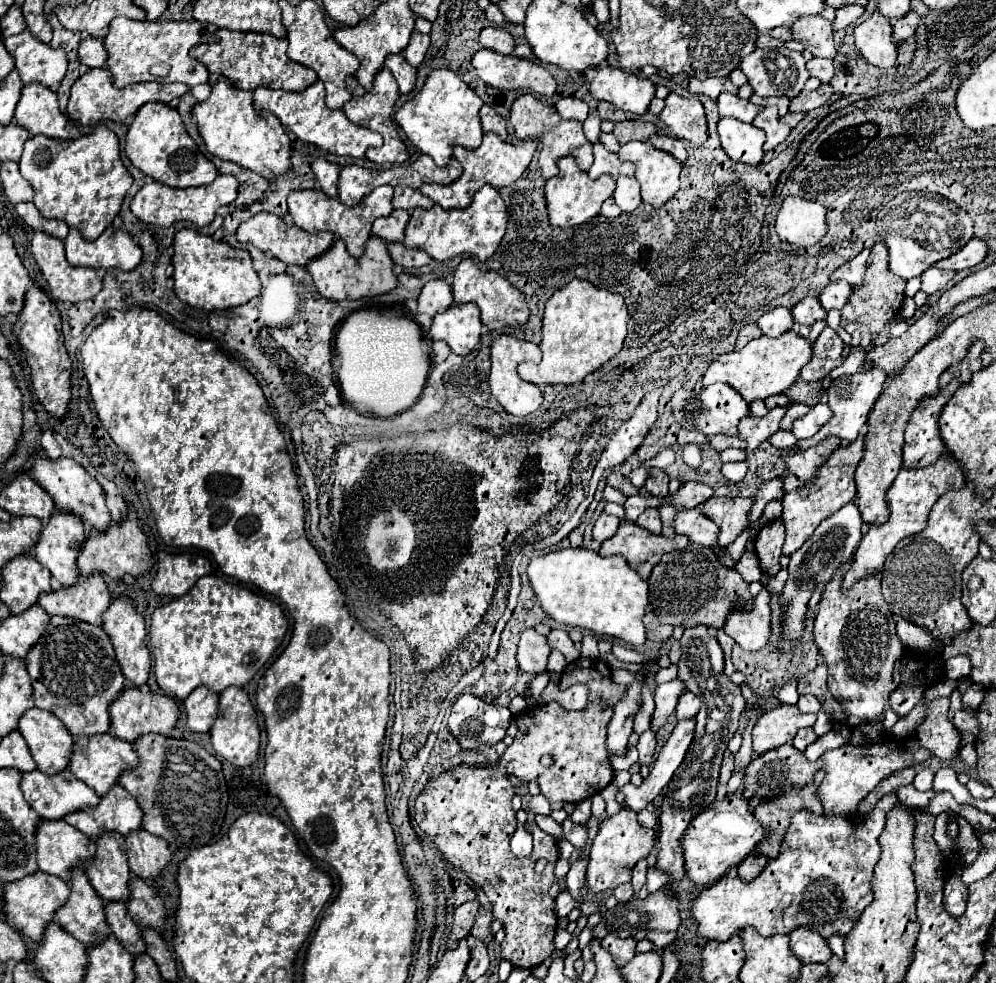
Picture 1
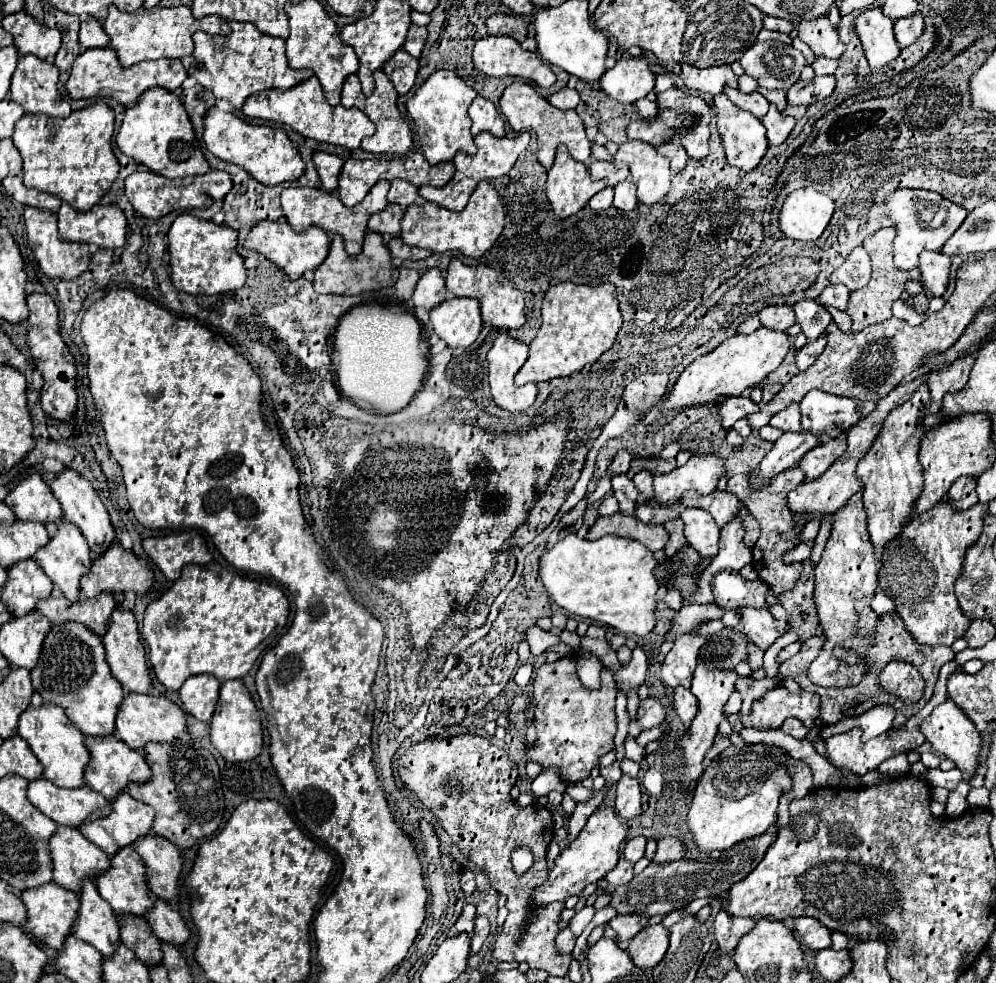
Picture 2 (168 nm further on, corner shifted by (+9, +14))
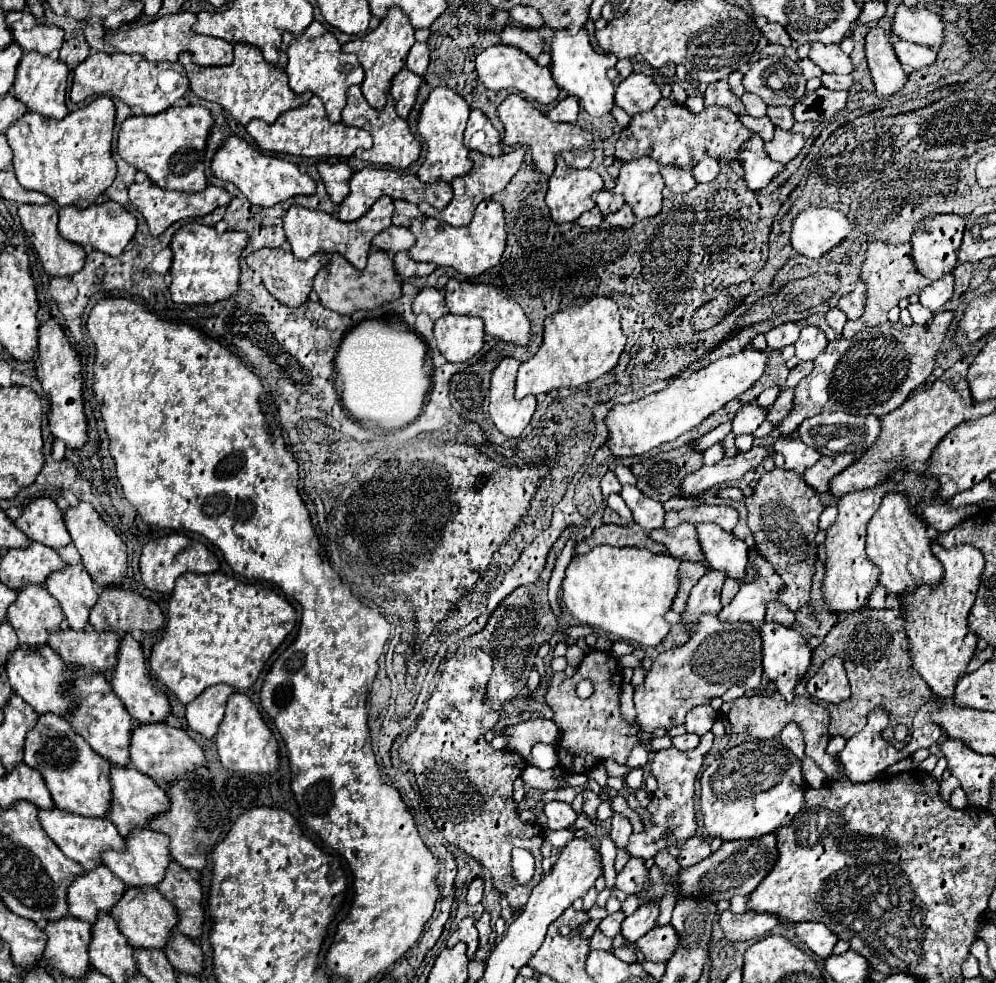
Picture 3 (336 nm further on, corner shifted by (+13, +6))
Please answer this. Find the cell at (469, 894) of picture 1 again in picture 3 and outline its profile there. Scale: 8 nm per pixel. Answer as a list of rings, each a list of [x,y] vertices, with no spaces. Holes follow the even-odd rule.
[[[476,877],[476,879],[470,883],[470,889],[468,889],[466,901],[468,901],[470,905],[476,905],[476,903],[480,903],[482,893],[484,893],[484,881],[482,881],[480,877]]]

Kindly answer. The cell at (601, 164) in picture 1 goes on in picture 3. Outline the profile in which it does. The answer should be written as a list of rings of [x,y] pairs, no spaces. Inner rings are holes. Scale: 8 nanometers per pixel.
[[[600,191],[600,193],[594,193],[594,203],[598,205],[598,209],[602,211],[602,215],[610,215],[610,213],[616,213],[622,205],[624,205],[624,199],[620,195],[614,195],[614,193],[608,193],[608,191]]]

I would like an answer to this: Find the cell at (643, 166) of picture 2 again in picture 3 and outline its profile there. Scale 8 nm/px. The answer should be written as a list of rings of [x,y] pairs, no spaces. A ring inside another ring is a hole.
[[[642,157],[622,165],[614,193],[622,195],[624,203],[632,207],[636,219],[642,221],[660,213],[662,189],[664,181],[660,175],[660,165],[650,157]]]

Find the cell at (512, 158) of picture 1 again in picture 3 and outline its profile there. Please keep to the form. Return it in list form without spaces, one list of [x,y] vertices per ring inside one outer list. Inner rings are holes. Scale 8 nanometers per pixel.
[[[518,147],[516,151],[504,153],[504,155],[498,155],[498,157],[490,157],[490,155],[482,155],[482,153],[476,153],[476,151],[470,151],[470,159],[472,159],[474,167],[470,169],[468,175],[456,177],[456,179],[452,181],[454,199],[448,203],[446,209],[438,211],[438,209],[432,209],[432,207],[426,205],[426,203],[420,203],[420,205],[418,205],[420,211],[422,211],[426,217],[434,217],[434,219],[444,221],[444,223],[448,223],[448,225],[452,225],[452,227],[464,227],[464,225],[468,225],[468,223],[472,221],[472,215],[474,215],[478,203],[484,201],[484,199],[490,199],[494,193],[502,191],[502,189],[510,183],[510,179],[516,175],[516,171],[520,169],[522,159],[524,159],[524,149]]]

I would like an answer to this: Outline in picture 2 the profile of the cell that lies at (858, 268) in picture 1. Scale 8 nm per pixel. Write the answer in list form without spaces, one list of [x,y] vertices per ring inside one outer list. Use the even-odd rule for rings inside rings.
[[[856,247],[830,277],[832,277],[832,283],[844,283],[850,291],[854,291],[868,283],[870,273],[872,269],[870,269],[868,253],[862,247]]]

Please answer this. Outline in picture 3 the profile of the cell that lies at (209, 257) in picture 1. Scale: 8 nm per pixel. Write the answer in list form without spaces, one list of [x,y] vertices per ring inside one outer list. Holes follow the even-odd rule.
[[[196,221],[176,231],[170,245],[174,251],[174,259],[170,267],[172,301],[186,305],[206,305],[232,297],[238,291],[238,279],[240,279],[238,261],[244,247],[248,245],[248,237],[250,235],[244,231],[218,233],[214,227]]]

